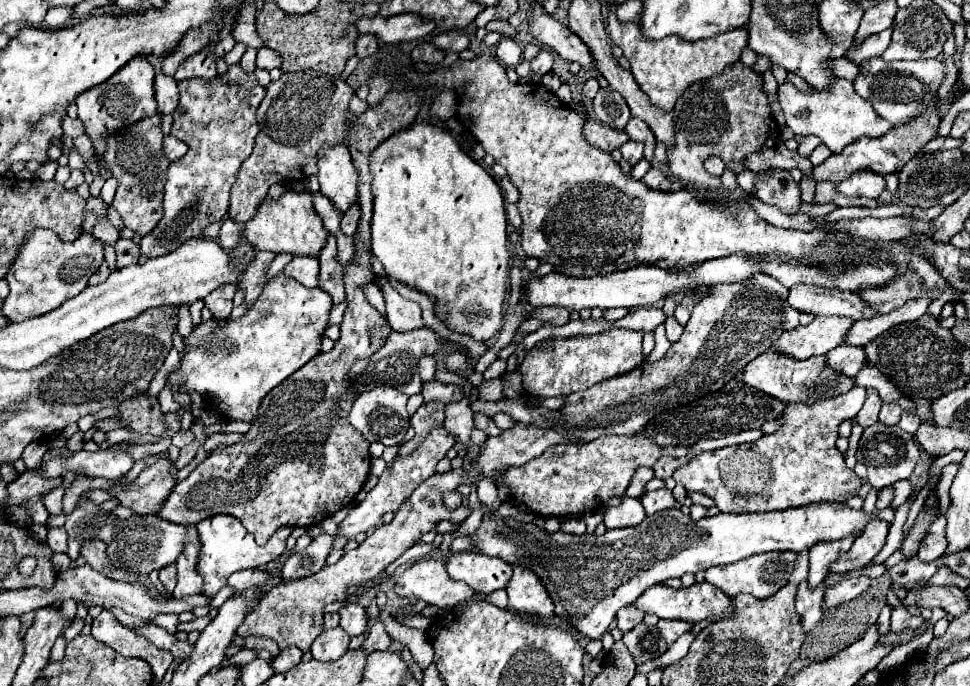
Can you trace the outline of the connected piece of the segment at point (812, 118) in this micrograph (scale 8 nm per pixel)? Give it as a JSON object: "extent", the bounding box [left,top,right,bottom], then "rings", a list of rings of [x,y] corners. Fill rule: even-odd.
{"extent":[778,78,894,154],"rings":[[[836,78],[836,82],[832,84],[830,90],[826,90],[826,92],[814,90],[812,94],[802,94],[790,81],[786,80],[782,86],[778,86],[778,98],[780,98],[780,106],[784,110],[788,128],[800,136],[814,134],[814,136],[822,138],[822,142],[834,154],[842,152],[844,146],[860,140],[862,136],[880,138],[880,136],[884,136],[884,132],[894,128],[892,124],[888,124],[888,120],[884,120],[884,118],[880,118],[880,114],[876,114],[872,104],[868,104],[868,100],[864,100],[862,96],[856,94],[854,84],[850,80]],[[806,108],[810,110],[808,116],[804,114]]]}

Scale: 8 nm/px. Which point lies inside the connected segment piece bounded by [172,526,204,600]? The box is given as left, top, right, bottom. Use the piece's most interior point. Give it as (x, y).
(189, 582)

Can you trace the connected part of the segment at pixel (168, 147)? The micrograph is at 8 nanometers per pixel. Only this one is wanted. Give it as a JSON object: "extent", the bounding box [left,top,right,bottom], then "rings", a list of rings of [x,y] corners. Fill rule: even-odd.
{"extent":[164,136,188,160],"rings":[[[166,136],[164,138],[164,154],[168,156],[168,160],[180,160],[184,154],[188,152],[188,144],[176,140],[174,136]]]}

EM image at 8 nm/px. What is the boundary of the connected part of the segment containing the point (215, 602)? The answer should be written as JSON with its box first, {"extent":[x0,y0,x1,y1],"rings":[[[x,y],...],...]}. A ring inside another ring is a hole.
{"extent":[210,586,236,608],"rings":[[[224,586],[212,600],[210,600],[210,608],[220,608],[230,596],[234,596],[236,594],[236,590],[232,590],[230,586]]]}

